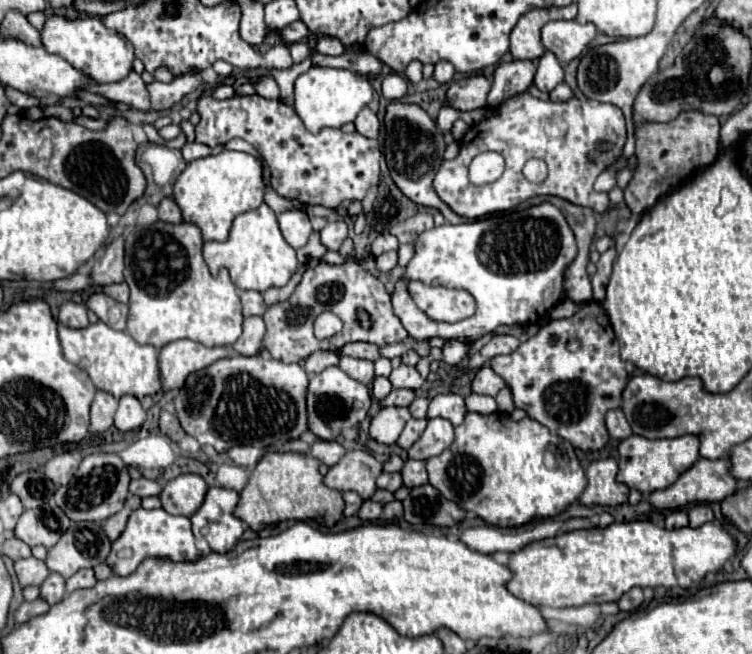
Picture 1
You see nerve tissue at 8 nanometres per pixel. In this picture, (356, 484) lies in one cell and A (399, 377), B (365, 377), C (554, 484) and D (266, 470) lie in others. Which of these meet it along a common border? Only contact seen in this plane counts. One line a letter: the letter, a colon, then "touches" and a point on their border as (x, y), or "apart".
A: apart
B: apart
C: apart
D: touches (330, 487)

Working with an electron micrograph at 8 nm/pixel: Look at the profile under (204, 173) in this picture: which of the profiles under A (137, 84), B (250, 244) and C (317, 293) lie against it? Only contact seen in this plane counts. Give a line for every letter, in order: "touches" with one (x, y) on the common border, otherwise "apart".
A: apart
B: touches (231, 225)
C: apart

